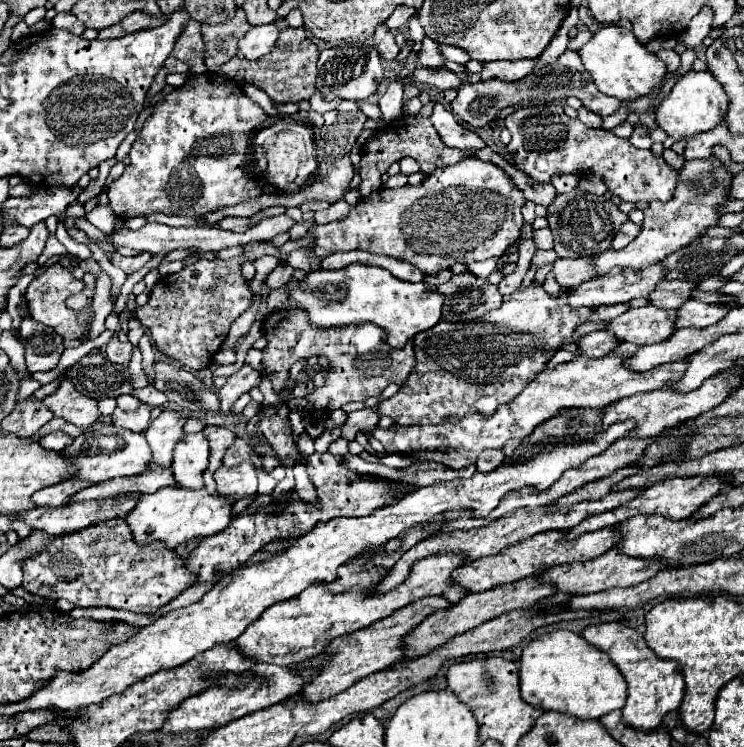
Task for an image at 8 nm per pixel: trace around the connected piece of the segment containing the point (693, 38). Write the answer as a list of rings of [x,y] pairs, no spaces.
[[[704,6],[702,14],[698,14],[698,18],[694,18],[694,22],[690,22],[690,26],[686,28],[686,32],[682,36],[686,48],[696,48],[702,44],[702,40],[712,30],[712,18],[714,18],[714,12],[710,12],[710,6]]]

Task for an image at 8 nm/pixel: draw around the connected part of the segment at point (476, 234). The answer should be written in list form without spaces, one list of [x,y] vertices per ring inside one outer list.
[[[470,156],[454,166],[438,168],[434,174],[426,176],[424,182],[418,186],[406,184],[402,188],[378,188],[370,196],[362,198],[346,218],[324,226],[314,224],[310,232],[316,240],[314,252],[320,258],[326,258],[334,252],[366,250],[372,254],[384,254],[410,262],[418,266],[424,274],[436,274],[456,262],[486,260],[492,256],[500,258],[520,238],[520,228],[524,224],[520,208],[524,202],[524,194],[514,186],[514,182],[504,170]]]

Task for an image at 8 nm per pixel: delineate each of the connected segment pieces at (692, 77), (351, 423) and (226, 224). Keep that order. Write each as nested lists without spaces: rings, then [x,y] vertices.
[[[708,70],[688,72],[684,78],[676,82],[666,100],[656,108],[656,120],[658,126],[674,140],[688,140],[696,134],[702,134],[718,126],[726,118],[726,110],[728,110],[728,96],[722,84],[716,78],[712,78]]]
[[[372,408],[354,410],[354,412],[348,414],[348,420],[342,426],[342,438],[354,440],[358,432],[370,434],[374,430],[374,426],[378,426],[378,420],[380,420],[380,416]]]
[[[224,218],[218,222],[218,228],[230,232],[246,232],[250,228],[250,218]]]

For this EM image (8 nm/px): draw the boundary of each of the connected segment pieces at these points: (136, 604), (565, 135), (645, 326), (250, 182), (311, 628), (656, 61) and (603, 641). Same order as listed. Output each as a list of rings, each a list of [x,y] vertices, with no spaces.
[[[122,518],[56,536],[46,550],[24,562],[23,576],[22,588],[34,596],[66,598],[74,606],[108,606],[136,614],[154,614],[196,582],[176,550],[138,546]]]
[[[560,104],[520,108],[504,118],[512,134],[506,146],[522,172],[538,182],[550,182],[552,174],[598,174],[604,178],[608,192],[622,198],[622,202],[668,202],[674,194],[678,172],[672,170],[664,158],[656,158],[650,150],[634,148],[626,138],[618,138],[608,130],[586,128],[580,120],[564,114]]]
[[[656,306],[630,308],[626,314],[612,320],[608,330],[626,342],[646,346],[670,338],[676,330],[674,318],[676,314],[672,310],[662,310]]]
[[[214,72],[188,76],[188,80],[180,88],[172,90],[162,102],[158,102],[152,114],[146,118],[138,140],[132,144],[130,164],[126,166],[124,174],[106,190],[108,206],[122,220],[148,216],[152,212],[196,218],[224,206],[258,198],[264,190],[264,184],[256,180],[256,174],[252,172],[254,162],[250,162],[250,142],[254,130],[262,130],[266,120],[266,112],[232,80]]]
[[[436,554],[422,558],[410,566],[410,576],[394,586],[394,590],[376,594],[378,584],[374,586],[354,586],[344,592],[332,592],[324,586],[310,586],[298,598],[290,602],[278,602],[270,606],[256,622],[252,622],[246,632],[236,640],[244,654],[252,656],[256,662],[270,662],[278,666],[300,664],[324,652],[324,648],[338,636],[368,628],[370,624],[388,618],[398,608],[404,608],[424,596],[444,596],[450,602],[460,602],[466,596],[466,590],[450,582],[452,570],[466,562],[464,554]]]
[[[606,26],[598,30],[592,40],[580,50],[580,58],[584,62],[584,68],[592,74],[598,90],[624,102],[652,94],[658,86],[662,86],[668,74],[666,64],[656,54],[648,52],[648,48],[640,44],[628,28],[620,26]]]
[[[606,622],[606,624],[598,624],[598,626],[588,626],[582,632],[582,636],[590,644],[594,644],[602,652],[606,652],[626,678],[628,700],[626,700],[626,706],[622,708],[622,712],[624,712],[622,722],[626,726],[632,726],[636,730],[654,730],[668,712],[680,708],[682,698],[684,698],[684,688],[686,688],[682,668],[674,660],[658,658],[646,646],[646,640],[640,632],[628,628],[620,622]]]

